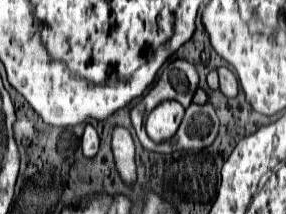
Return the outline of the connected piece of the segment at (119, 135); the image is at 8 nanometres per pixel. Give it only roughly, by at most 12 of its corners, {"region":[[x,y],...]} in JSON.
{"region":[[123,127],[113,131],[113,155],[123,181],[135,181],[135,145]]}

